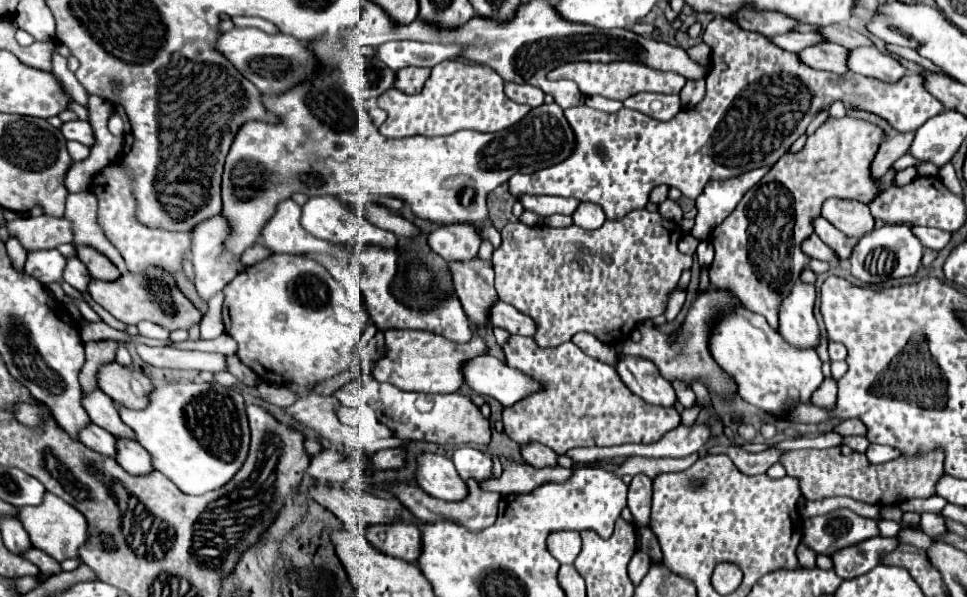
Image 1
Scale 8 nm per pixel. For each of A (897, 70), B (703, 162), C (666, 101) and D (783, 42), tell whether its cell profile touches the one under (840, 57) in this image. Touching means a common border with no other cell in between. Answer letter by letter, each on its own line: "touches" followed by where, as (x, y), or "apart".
A: touches (847, 61)
B: touches (820, 69)
C: apart
D: touches (813, 45)

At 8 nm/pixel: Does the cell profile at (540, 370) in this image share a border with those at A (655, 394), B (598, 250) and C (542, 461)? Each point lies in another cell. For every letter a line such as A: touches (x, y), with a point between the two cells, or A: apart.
A: touches (636, 394)
B: touches (548, 346)
C: touches (541, 444)

